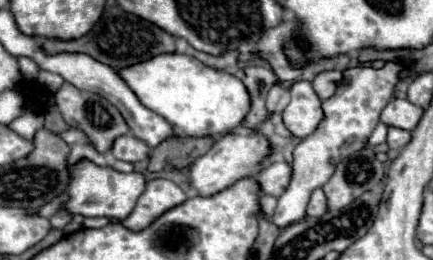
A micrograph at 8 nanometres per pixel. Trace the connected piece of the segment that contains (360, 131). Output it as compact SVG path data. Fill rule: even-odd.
M386 61L384 67L348 67L342 71L344 79L338 87L338 93L334 97L326 99L322 103L322 125L308 137L304 137L296 149L294 149L294 161L292 161L292 179L286 191L278 197L278 205L274 211L274 225L280 229L300 221L306 215L306 205L310 201L310 193L318 187L322 187L334 173L336 163L350 157L350 153L356 153L358 149L364 149L368 145L368 137L376 129L380 121L380 111L386 107L386 103L392 99L392 93L396 89L396 83L400 81L400 73L404 69L410 69L412 63L402 61Z

